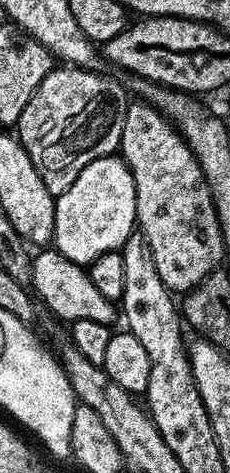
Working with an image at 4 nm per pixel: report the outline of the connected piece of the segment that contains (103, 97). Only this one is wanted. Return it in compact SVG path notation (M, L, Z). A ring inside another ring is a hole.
M60 65L53 69L38 85L38 89L30 97L26 109L22 109L22 117L18 124L18 138L26 149L30 161L34 161L34 169L46 181L46 189L54 196L61 195L70 185L74 185L74 177L103 155L114 155L120 150L120 138L126 121L129 92L116 79L107 79L104 75L83 67L69 67Z

